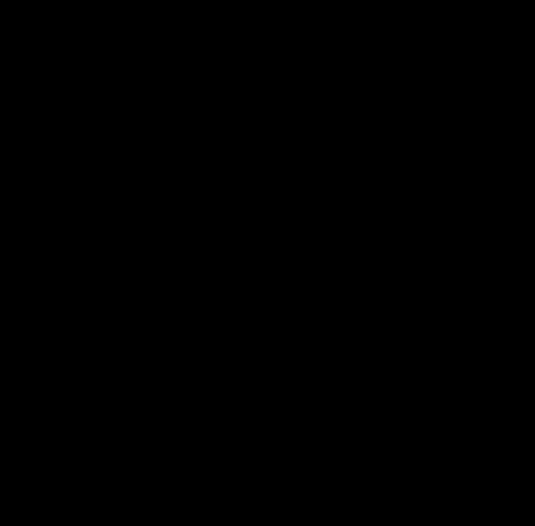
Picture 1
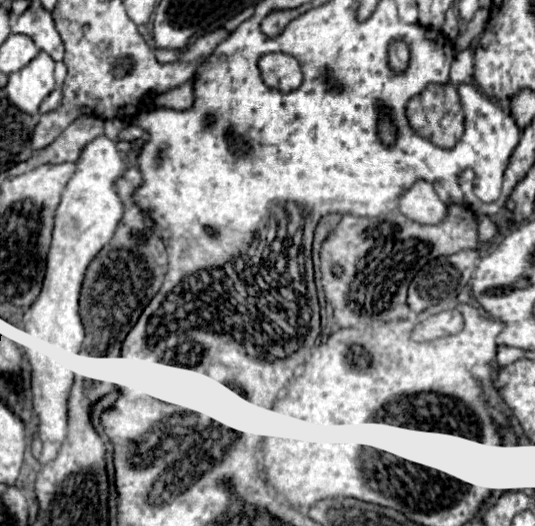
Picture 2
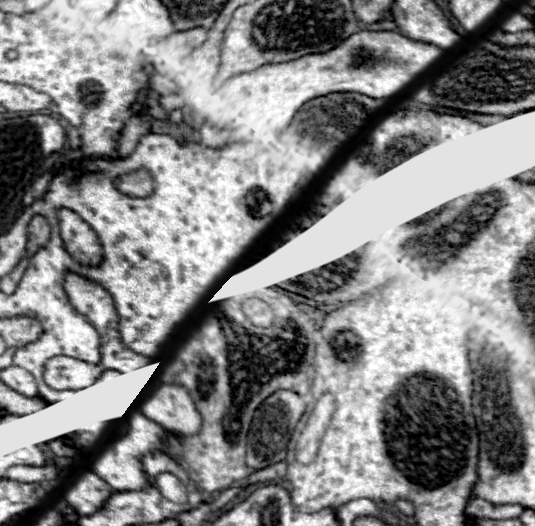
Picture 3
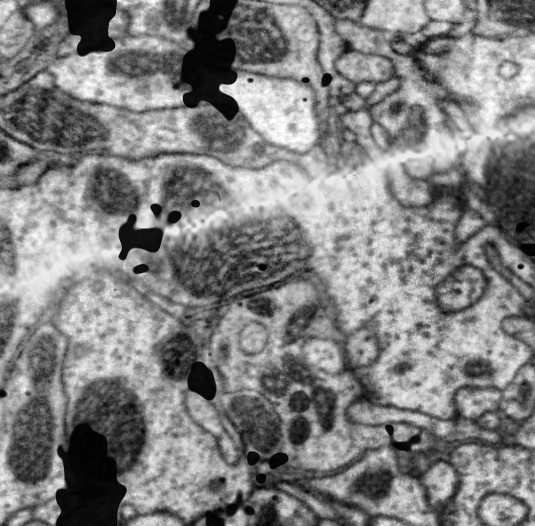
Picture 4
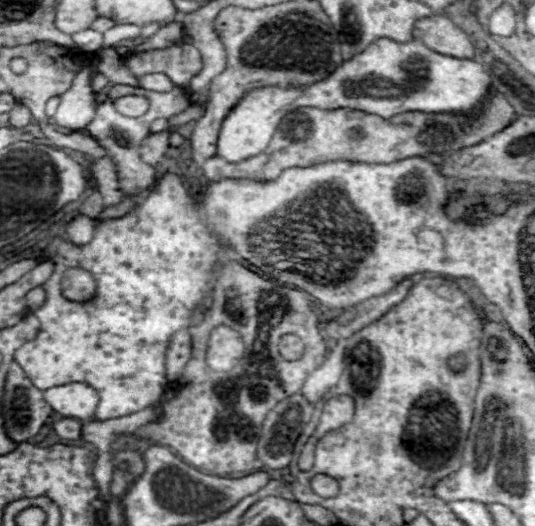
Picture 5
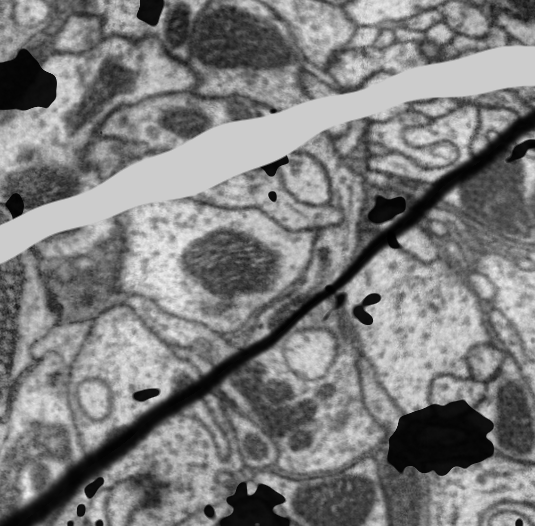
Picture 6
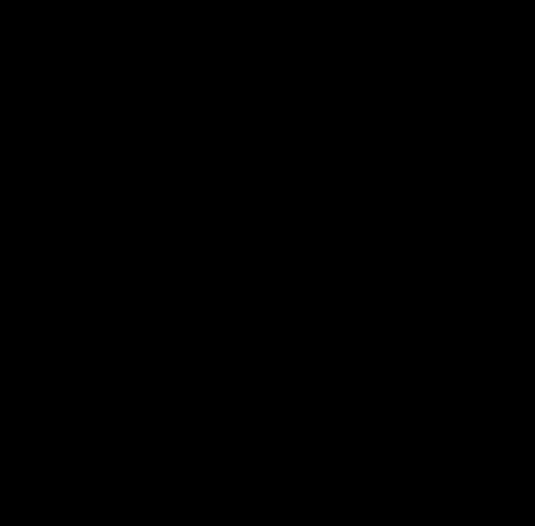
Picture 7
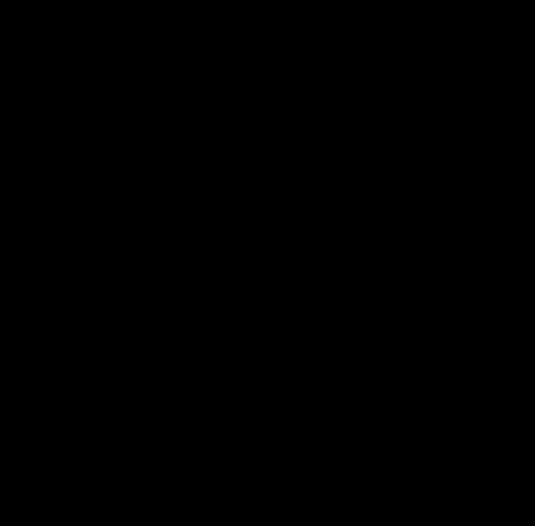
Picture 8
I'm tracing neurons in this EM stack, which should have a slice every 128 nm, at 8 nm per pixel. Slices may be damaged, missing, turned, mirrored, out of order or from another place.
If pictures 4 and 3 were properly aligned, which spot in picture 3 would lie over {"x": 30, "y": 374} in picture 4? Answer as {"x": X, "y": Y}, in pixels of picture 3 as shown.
{"x": 502, "y": 374}

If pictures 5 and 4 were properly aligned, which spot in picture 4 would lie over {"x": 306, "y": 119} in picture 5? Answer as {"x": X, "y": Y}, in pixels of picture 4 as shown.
{"x": 220, "y": 122}

